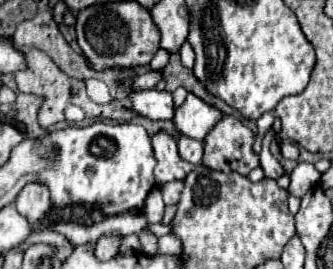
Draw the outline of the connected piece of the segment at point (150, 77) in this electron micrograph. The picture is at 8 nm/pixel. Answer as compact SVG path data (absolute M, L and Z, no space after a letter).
M149 69L147 73L143 73L143 75L135 75L135 79L133 79L133 89L153 89L159 81L163 79L163 71L153 71L153 69Z

